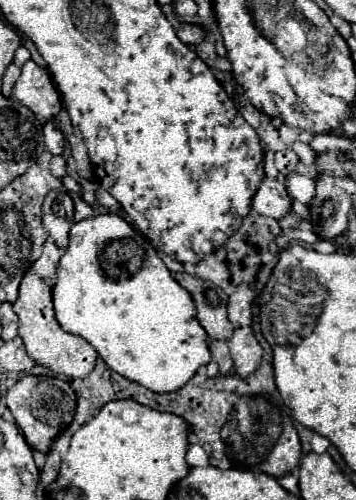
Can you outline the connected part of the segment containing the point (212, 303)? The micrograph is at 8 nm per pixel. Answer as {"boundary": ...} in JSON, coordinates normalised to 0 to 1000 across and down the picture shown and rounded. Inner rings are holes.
{"boundary":[[[553,550],[514,554],[508,570],[537,586],[548,602],[553,638],[570,650],[576,666],[593,678],[638,678],[654,662],[632,626],[638,590],[615,574],[598,574],[593,566],[553,558]]]}

